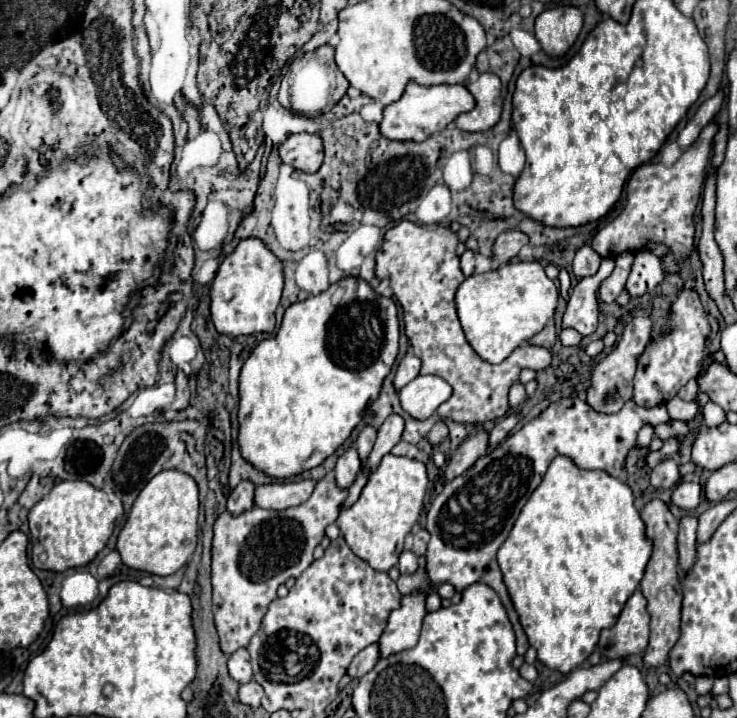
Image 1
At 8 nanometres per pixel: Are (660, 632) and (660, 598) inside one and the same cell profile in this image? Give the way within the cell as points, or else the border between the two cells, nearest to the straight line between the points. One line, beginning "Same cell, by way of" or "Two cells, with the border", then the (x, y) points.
Same cell, by way of (665, 614)

